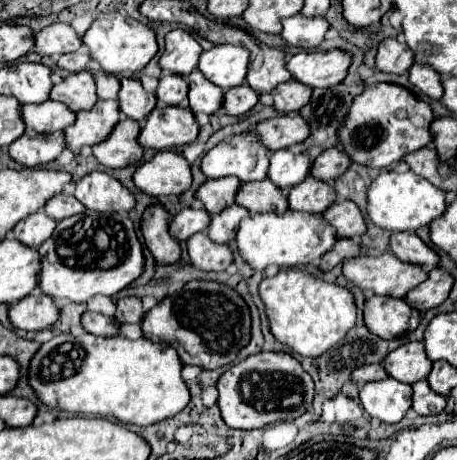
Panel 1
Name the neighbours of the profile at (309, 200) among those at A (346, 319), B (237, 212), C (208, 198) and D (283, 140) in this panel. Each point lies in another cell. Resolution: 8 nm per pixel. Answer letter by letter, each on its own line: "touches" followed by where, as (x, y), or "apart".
A: apart
B: apart
C: apart
D: apart

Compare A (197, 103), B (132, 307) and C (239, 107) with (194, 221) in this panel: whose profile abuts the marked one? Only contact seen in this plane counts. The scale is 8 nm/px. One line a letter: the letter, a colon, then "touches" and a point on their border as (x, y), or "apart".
A: apart
B: apart
C: apart

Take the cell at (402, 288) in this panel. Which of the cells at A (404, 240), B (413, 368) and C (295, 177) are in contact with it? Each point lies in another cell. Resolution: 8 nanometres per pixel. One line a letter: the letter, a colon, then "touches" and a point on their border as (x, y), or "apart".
A: touches (404, 260)
B: apart
C: apart

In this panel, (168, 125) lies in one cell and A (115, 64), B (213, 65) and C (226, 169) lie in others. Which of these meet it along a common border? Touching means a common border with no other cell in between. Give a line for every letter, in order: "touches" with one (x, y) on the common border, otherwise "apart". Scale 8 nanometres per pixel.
A: apart
B: apart
C: apart

